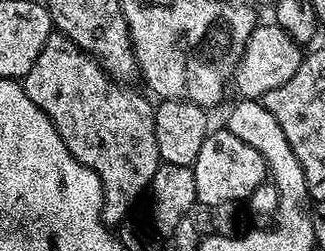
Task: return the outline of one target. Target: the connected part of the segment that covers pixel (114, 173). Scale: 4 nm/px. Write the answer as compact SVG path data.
M54 34L47 38L47 42L43 42L43 50L39 50L39 58L35 58L35 66L31 66L31 70L23 77L23 87L25 89L25 93L27 94L27 98L31 98L31 102L35 102L35 106L39 106L39 110L43 110L43 114L47 114L51 118L51 122L55 126L55 130L59 134L59 138L63 138L63 142L67 146L67 150L71 150L71 154L75 159L79 162L83 162L83 166L87 166L91 170L95 170L95 174L99 178L99 182L101 183L101 189L103 190L103 202L105 203L103 207L101 207L101 218L105 221L106 225L116 226L121 223L122 220L126 219L130 215L129 212L133 207L137 204L137 199L144 197L146 193L149 191L149 183L155 178L155 170L159 165L161 165L161 155L159 154L159 142L155 142L155 118L153 117L153 113L155 111L155 104L152 99L148 95L140 96L139 93L136 92L136 87L126 86L123 84L118 84L117 81L111 79L111 77L105 73L105 71L100 68L97 63L92 60L92 58L83 51L79 46L75 46L75 42L71 42L66 36L60 34Z

